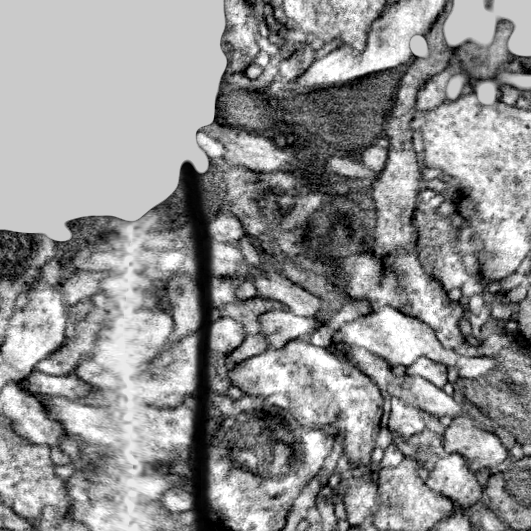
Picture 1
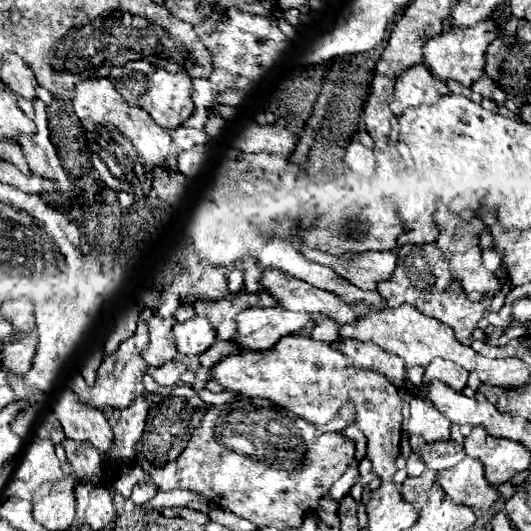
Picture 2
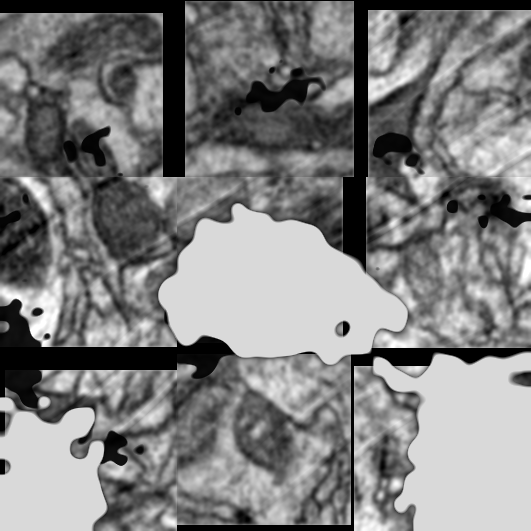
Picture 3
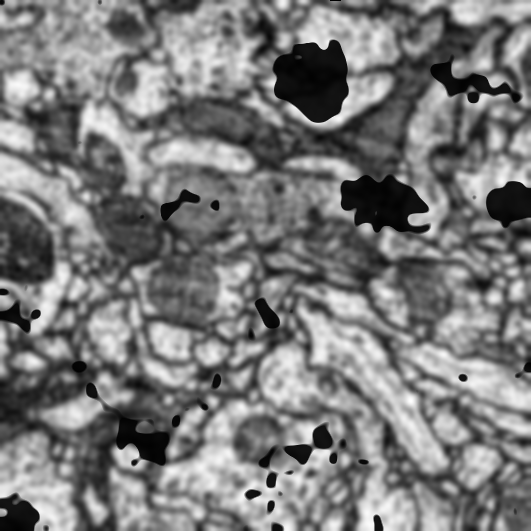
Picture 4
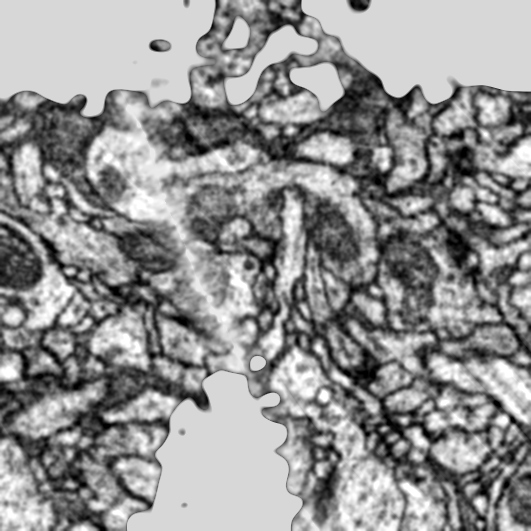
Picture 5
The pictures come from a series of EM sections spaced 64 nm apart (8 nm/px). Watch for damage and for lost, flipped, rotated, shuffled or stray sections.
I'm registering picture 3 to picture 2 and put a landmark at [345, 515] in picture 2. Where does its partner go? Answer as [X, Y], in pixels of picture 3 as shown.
[325, 518]

